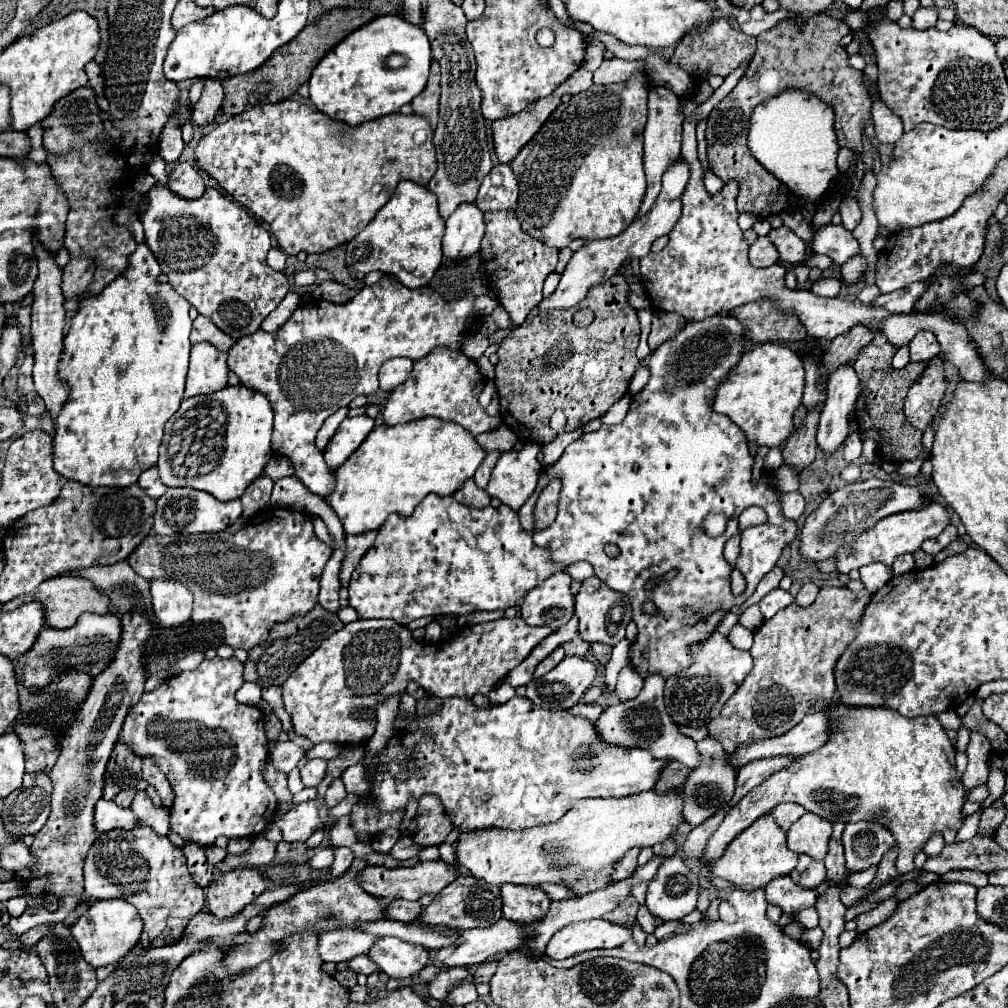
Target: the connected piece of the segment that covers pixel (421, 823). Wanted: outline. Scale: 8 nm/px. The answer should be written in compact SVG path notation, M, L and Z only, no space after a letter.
M424 794L418 802L418 832L414 840L424 846L438 846L446 840L448 832L452 830L452 822L440 804L440 798L434 794Z

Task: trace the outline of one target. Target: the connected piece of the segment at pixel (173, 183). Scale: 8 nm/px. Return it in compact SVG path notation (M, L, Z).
M176 162L172 172L168 174L168 186L172 192L180 194L182 198L200 198L206 186L200 178L198 170L188 162Z

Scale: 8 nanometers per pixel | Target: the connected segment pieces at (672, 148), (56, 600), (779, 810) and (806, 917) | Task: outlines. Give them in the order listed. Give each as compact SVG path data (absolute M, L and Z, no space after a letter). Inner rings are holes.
M652 88L650 90L650 94L648 94L648 122L646 122L646 128L644 128L644 170L646 170L648 188L646 188L644 202L642 202L636 218L642 218L644 214L650 212L650 208L656 202L656 196L660 194L664 172L672 164L680 162L682 122L680 122L680 112L676 110L676 106L680 106L680 98L674 92L670 92L668 88Z
M60 576L60 578L52 578L44 584L40 584L34 592L30 594L24 594L24 596L18 596L18 598L12 598L10 602L6 602L2 606L2 610L14 610L26 602L42 602L44 608L46 608L46 624L52 626L52 628L58 628L58 630L66 630L66 628L72 628L80 614L84 612L92 612L92 614L108 614L112 612L112 602L104 596L104 592L96 590L96 586L88 580L88 578L80 578L80 576Z
M780 804L780 806L774 806L770 814L776 818L776 822L782 830L788 830L804 812L806 810L800 804Z
M806 908L806 910L802 910L802 912L798 912L798 914L794 914L794 920L800 920L806 928L814 928L814 926L818 926L818 912L816 912L816 908Z

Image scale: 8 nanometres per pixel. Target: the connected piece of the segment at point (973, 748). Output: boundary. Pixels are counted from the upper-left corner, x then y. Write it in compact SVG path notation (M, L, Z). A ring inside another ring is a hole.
M972 734L970 744L966 750L968 756L968 768L962 776L962 784L968 788L982 786L988 780L988 756L992 754L988 740L982 734Z

